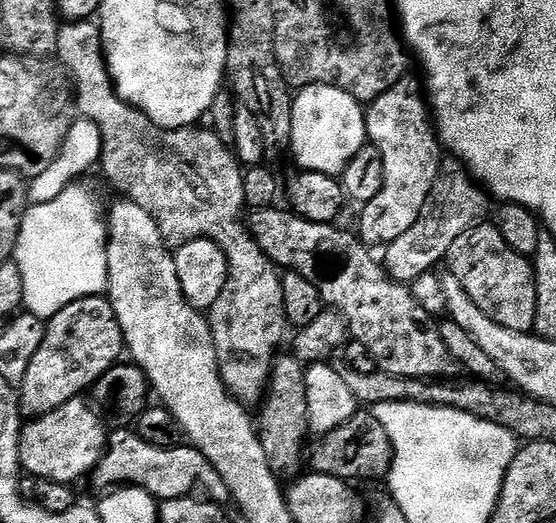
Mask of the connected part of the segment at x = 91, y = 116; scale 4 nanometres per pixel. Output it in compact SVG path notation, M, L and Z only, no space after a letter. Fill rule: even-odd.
M91 19L61 23L55 55L68 72L68 79L72 81L77 113L83 119L93 120L102 134L104 145L99 167L104 168L105 178L120 191L119 195L141 204L152 215L154 222L158 222L158 230L169 245L179 246L186 240L213 240L226 254L226 284L222 286L218 298L214 298L214 306L207 309L208 325L214 338L214 350L218 354L218 370L228 391L245 406L259 405L263 401L268 382L272 379L272 365L278 352L276 347L284 336L286 321L282 306L281 273L248 233L246 205L242 194L244 168L236 159L235 151L221 142L211 127L163 128L150 122L150 118L146 118L146 114L138 111L134 105L127 104L116 93L116 85L108 72L99 23Z

